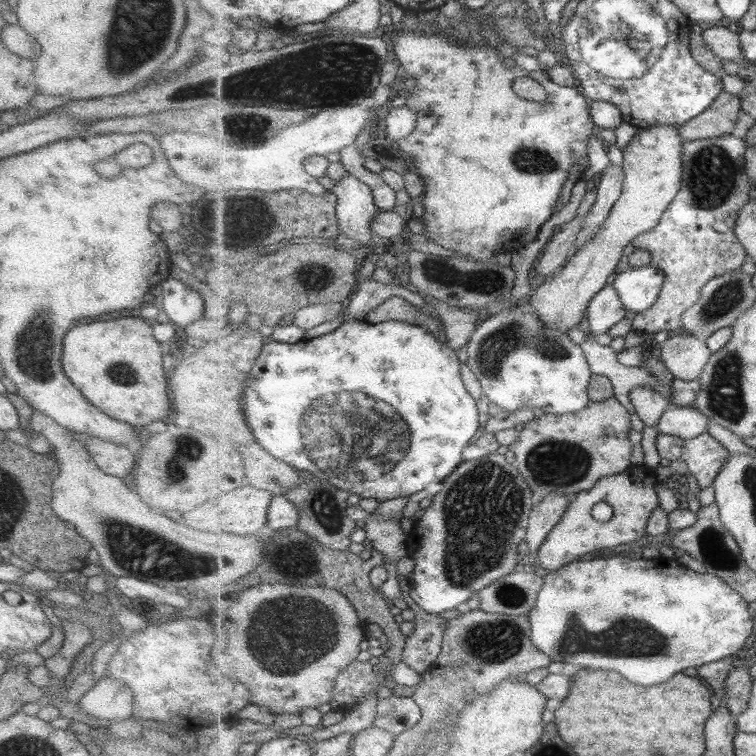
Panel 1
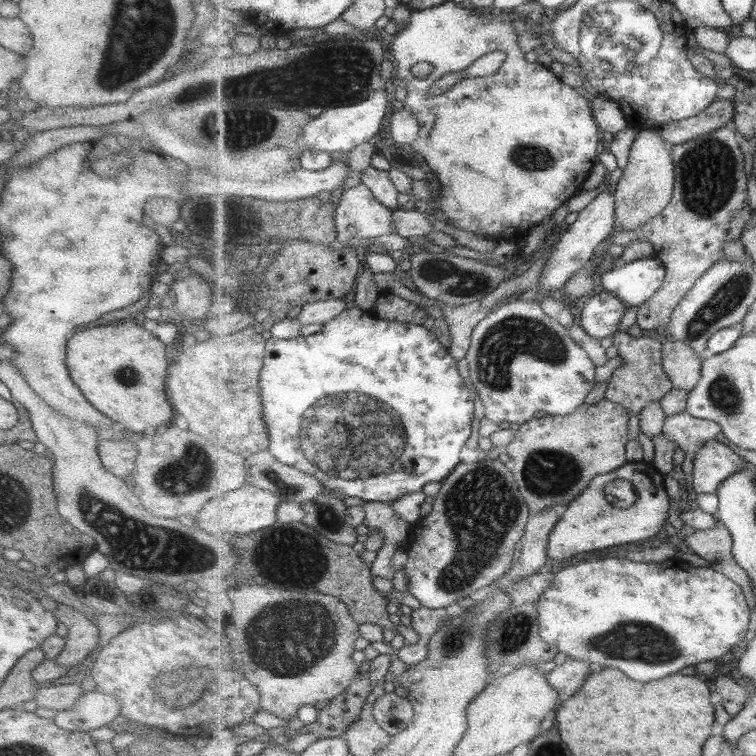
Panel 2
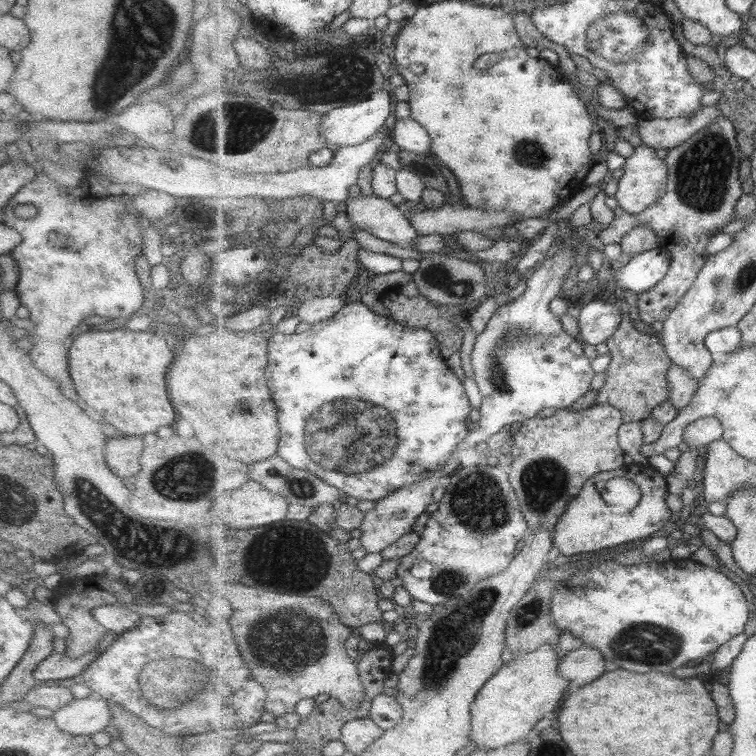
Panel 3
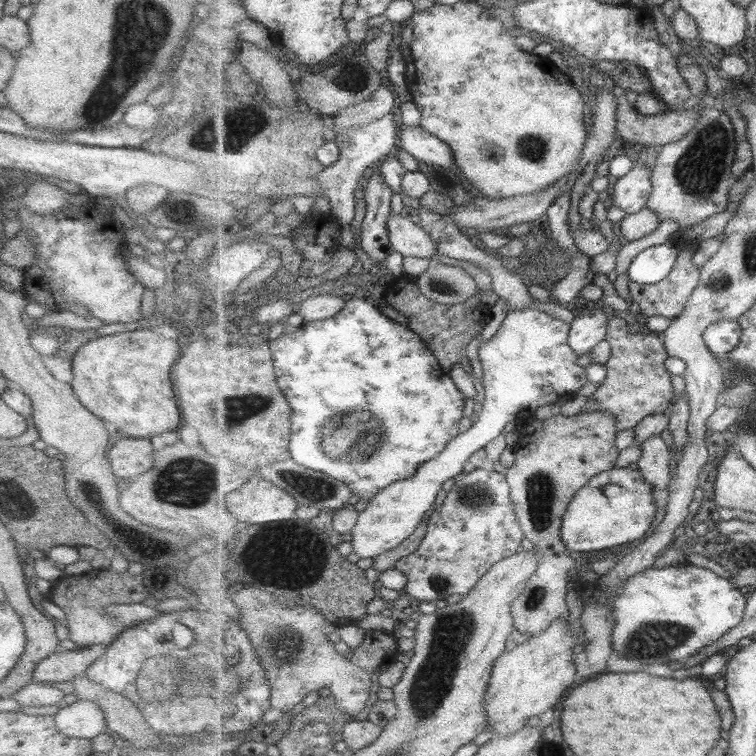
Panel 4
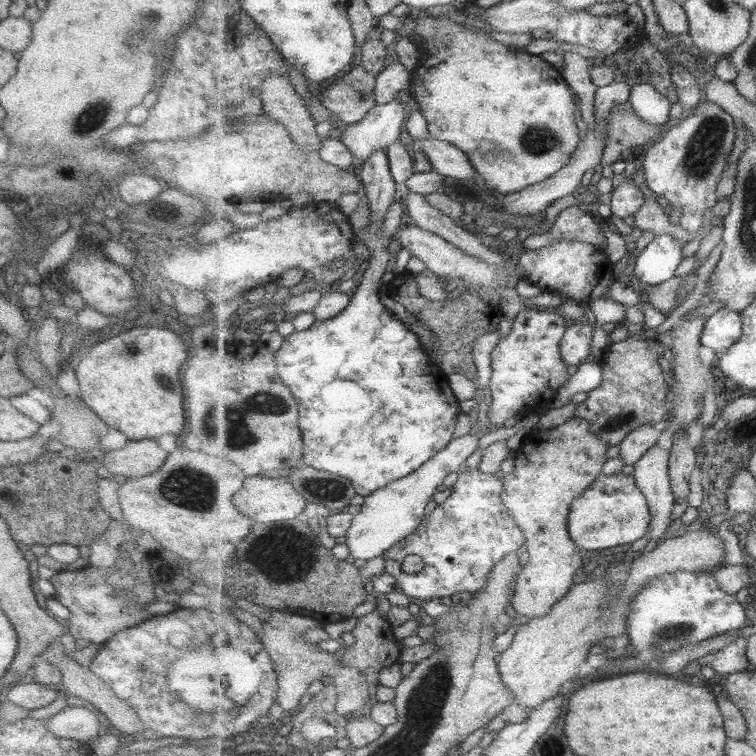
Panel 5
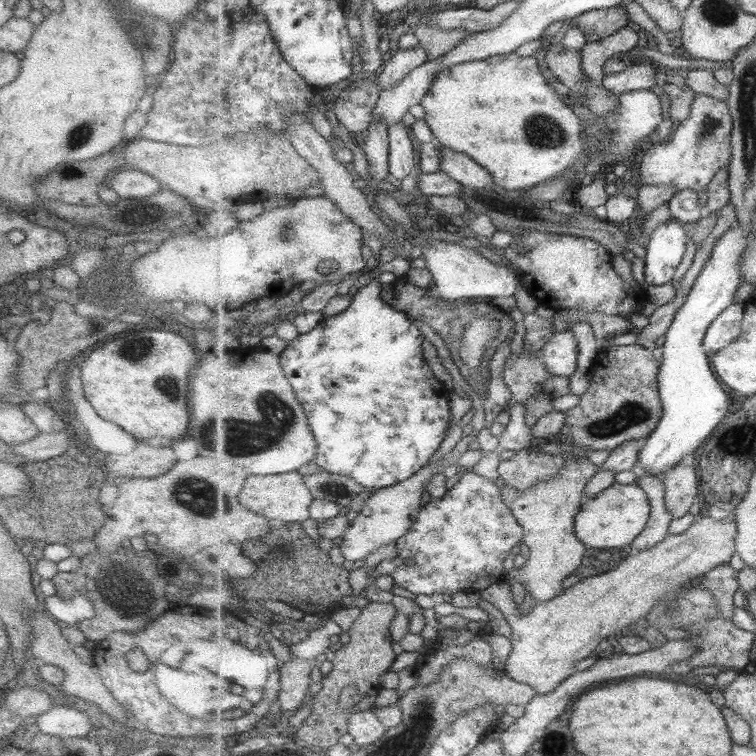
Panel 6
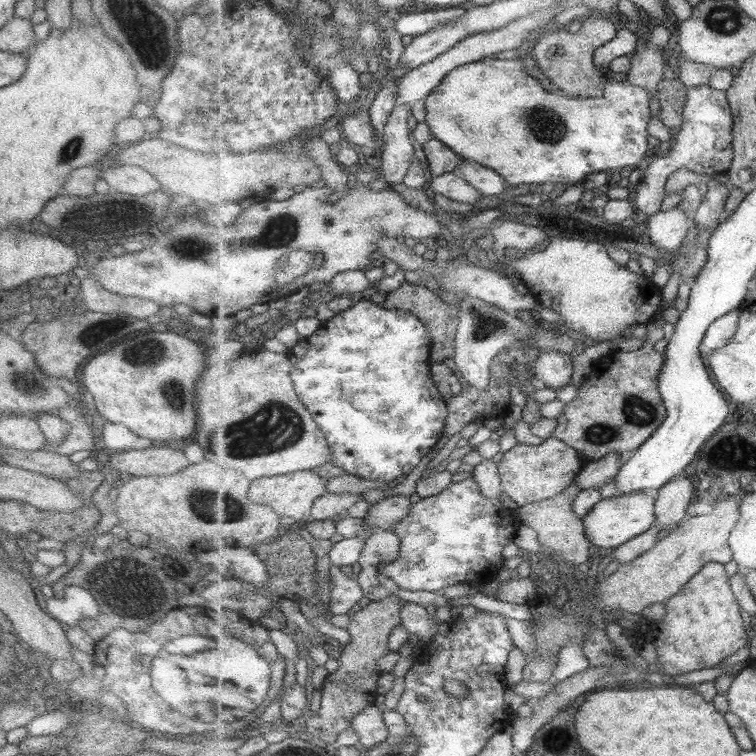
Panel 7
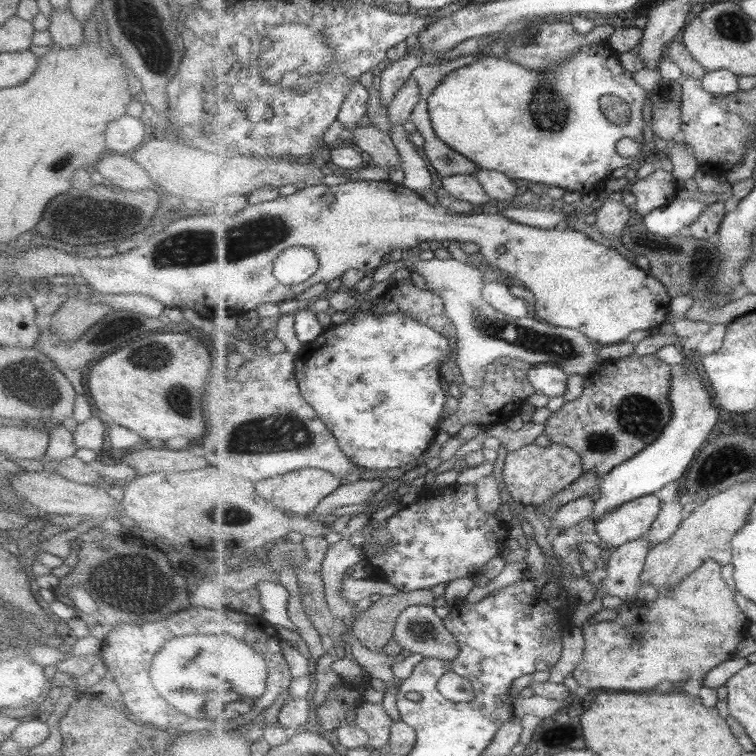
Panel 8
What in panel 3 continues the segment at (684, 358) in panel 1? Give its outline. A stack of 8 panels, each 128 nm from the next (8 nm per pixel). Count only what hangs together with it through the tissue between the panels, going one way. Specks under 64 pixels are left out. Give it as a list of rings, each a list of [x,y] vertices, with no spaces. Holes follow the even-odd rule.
[[[671,364],[670,370],[667,372],[670,381],[670,400],[671,404],[681,411],[687,408],[693,400],[693,396],[697,394],[700,383],[693,378],[693,374],[685,367],[679,364]]]

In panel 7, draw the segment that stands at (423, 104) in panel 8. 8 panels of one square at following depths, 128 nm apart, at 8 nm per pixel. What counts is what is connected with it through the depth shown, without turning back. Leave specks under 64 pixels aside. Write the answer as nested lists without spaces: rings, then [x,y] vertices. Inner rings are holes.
[[[434,137],[423,145],[431,176],[433,178],[457,171],[457,166],[465,162],[465,158],[449,148],[441,140]]]

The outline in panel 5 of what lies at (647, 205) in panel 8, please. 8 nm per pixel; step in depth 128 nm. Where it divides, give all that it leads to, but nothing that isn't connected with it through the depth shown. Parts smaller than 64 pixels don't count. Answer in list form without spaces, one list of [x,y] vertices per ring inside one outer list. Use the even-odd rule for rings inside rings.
[[[705,101],[692,113],[685,114],[680,121],[671,125],[661,140],[658,140],[648,152],[642,165],[644,167],[644,178],[648,188],[657,196],[663,196],[671,204],[673,209],[683,209],[681,226],[689,232],[697,232],[703,226],[705,210],[711,210],[717,204],[718,185],[722,180],[729,157],[733,152],[738,121],[728,114],[721,106]]]

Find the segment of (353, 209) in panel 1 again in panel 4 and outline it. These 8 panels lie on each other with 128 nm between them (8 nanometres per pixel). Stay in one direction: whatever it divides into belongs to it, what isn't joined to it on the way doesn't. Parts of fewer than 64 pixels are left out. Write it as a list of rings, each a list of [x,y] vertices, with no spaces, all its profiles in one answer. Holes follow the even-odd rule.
[[[392,213],[389,216],[387,227],[389,227],[391,245],[404,257],[416,256],[429,259],[439,254],[433,237],[429,236],[420,224],[412,222],[410,218]]]

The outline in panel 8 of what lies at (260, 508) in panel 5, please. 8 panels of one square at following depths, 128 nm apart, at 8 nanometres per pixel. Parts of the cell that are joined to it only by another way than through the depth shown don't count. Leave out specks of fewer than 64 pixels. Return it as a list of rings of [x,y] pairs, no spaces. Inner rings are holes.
[[[307,467],[278,477],[262,480],[256,483],[257,493],[263,498],[273,501],[285,512],[299,516],[307,516],[315,512],[323,499],[333,494],[343,484],[343,480],[331,472],[315,467]]]

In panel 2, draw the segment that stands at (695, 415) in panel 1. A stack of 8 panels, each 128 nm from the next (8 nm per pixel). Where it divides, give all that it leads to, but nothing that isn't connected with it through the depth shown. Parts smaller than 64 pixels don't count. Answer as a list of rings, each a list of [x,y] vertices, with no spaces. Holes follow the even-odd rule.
[[[687,411],[669,416],[663,428],[663,434],[685,452],[682,469],[687,475],[694,472],[695,454],[703,448],[705,442],[717,439],[721,432],[721,425],[717,421],[699,418]]]

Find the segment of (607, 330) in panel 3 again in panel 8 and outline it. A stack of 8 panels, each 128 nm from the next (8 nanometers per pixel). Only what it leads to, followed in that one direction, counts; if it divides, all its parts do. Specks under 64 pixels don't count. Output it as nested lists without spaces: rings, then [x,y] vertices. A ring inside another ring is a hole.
[[[543,362],[531,367],[529,380],[536,388],[536,392],[545,394],[547,397],[563,396],[567,392],[567,372],[553,364]]]

